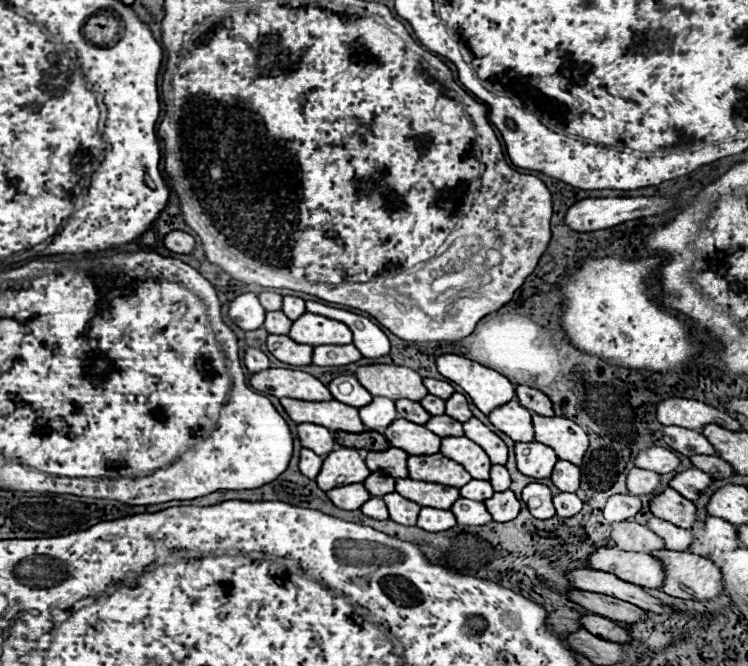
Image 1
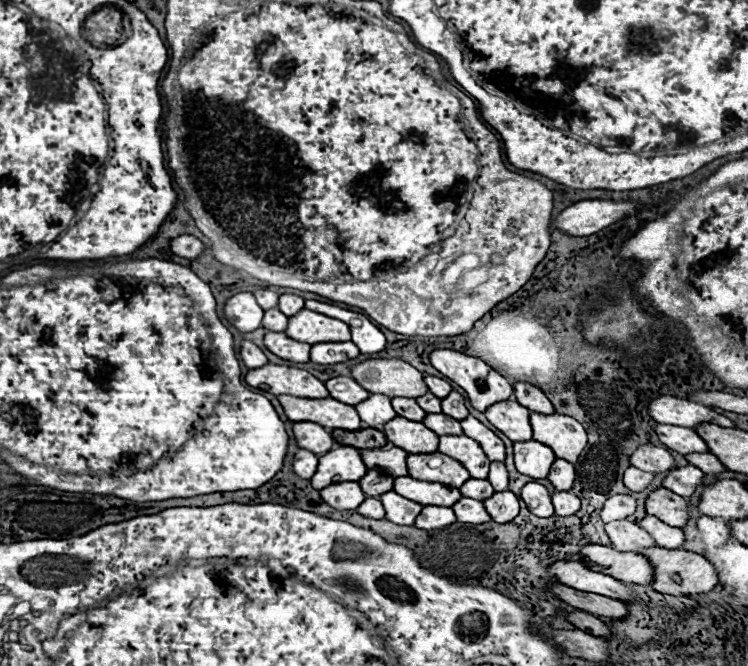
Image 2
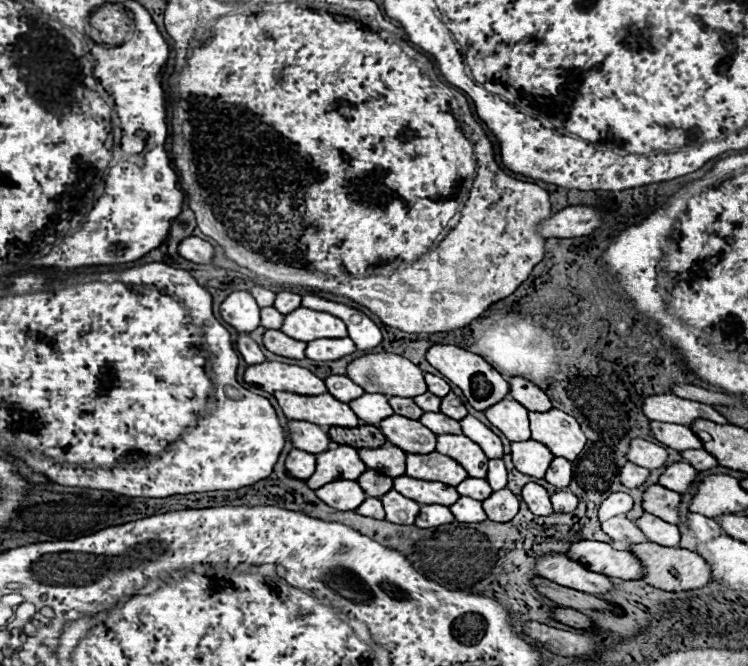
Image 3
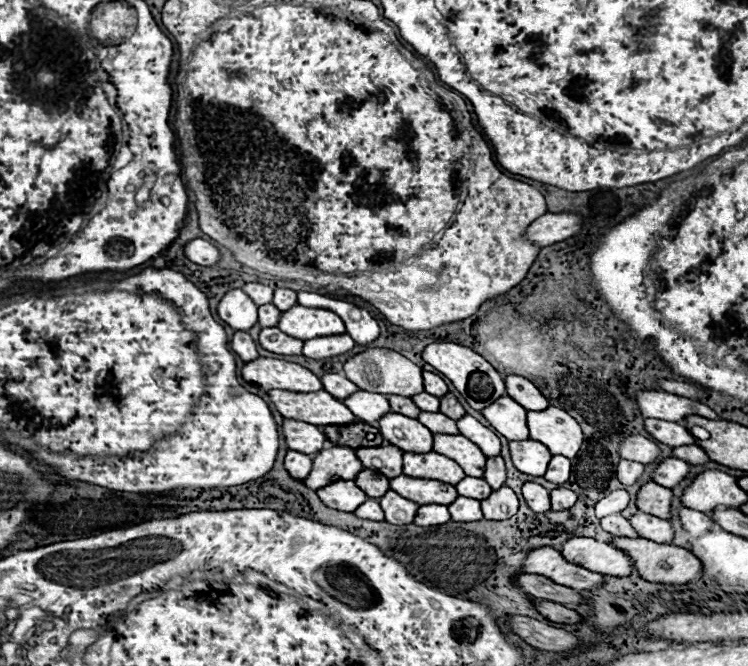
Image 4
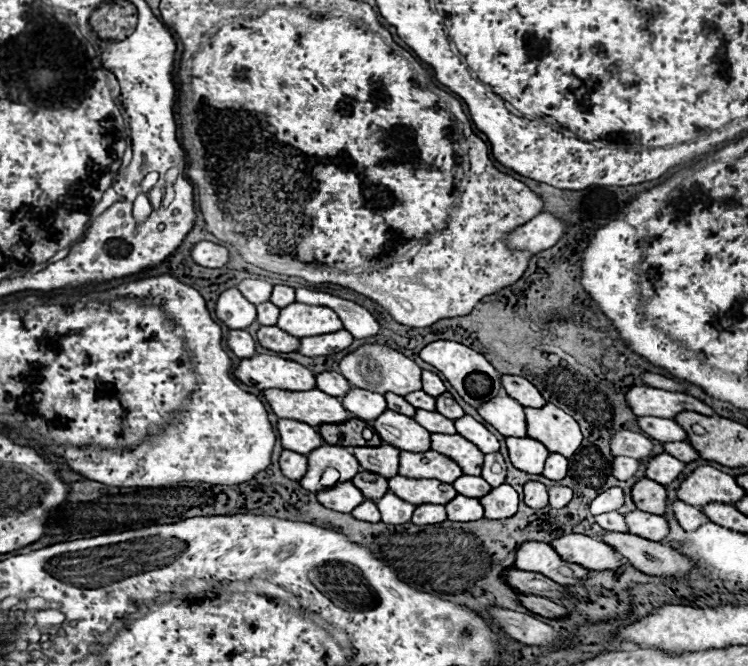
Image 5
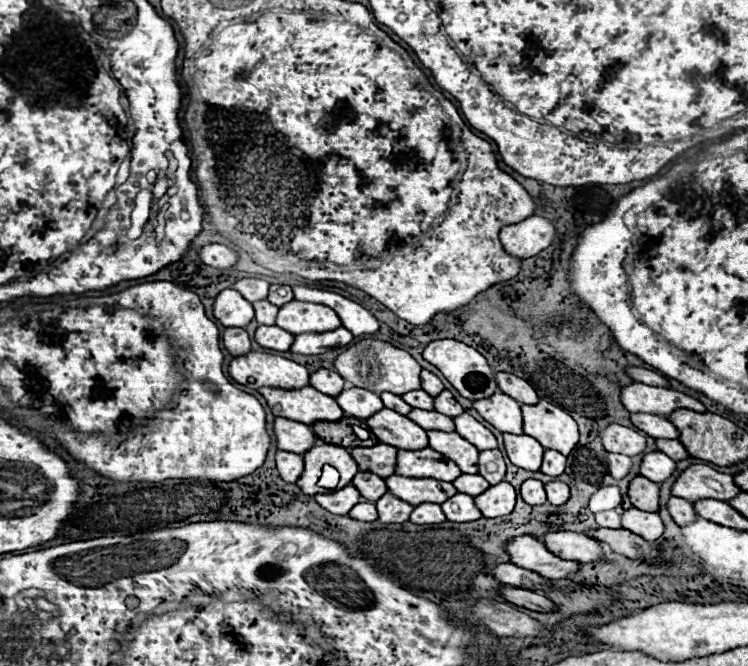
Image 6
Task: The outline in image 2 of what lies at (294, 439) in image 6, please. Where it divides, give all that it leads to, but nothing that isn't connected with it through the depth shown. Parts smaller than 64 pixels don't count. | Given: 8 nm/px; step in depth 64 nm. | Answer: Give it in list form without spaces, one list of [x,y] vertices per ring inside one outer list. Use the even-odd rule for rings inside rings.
[[[294,422],[292,426],[294,438],[300,448],[310,448],[310,452],[330,452],[334,440],[332,434],[326,432],[324,426],[314,424],[314,422]]]

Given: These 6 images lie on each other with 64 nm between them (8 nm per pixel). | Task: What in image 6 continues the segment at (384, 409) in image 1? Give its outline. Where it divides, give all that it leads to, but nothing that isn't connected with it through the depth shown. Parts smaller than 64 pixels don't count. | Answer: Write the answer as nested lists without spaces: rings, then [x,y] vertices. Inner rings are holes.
[[[356,386],[342,390],[336,396],[336,402],[348,416],[358,416],[360,420],[364,420],[366,416],[372,416],[372,412],[378,412],[378,408],[384,408],[378,394]]]

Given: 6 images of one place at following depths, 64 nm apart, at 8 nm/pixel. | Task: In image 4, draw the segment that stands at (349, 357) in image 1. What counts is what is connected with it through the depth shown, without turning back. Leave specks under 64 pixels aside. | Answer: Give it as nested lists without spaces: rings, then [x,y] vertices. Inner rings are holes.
[[[348,334],[320,336],[320,338],[312,338],[312,340],[304,340],[302,354],[308,358],[314,358],[314,360],[322,360],[322,358],[340,356],[340,354],[352,350],[354,346],[356,346],[356,342]]]

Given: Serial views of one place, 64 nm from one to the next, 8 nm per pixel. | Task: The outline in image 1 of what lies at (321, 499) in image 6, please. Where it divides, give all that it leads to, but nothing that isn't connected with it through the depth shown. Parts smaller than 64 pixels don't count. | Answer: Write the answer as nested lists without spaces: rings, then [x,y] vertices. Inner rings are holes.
[[[348,484],[328,490],[328,498],[342,510],[360,510],[362,504],[370,500],[370,492],[364,488],[364,484]]]

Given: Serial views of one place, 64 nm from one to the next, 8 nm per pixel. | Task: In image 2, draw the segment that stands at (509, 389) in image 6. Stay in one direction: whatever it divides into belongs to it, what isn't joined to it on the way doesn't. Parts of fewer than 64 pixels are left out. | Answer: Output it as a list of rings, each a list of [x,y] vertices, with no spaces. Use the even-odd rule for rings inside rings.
[[[516,382],[514,384],[514,396],[524,408],[530,408],[530,412],[554,412],[546,394],[532,384]]]

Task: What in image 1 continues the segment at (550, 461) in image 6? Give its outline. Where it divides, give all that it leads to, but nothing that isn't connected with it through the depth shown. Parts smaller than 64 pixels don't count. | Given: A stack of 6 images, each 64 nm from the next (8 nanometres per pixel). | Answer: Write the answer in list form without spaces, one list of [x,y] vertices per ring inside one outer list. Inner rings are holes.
[[[558,460],[558,464],[552,470],[552,482],[562,490],[562,492],[576,492],[580,488],[580,468],[576,464]]]

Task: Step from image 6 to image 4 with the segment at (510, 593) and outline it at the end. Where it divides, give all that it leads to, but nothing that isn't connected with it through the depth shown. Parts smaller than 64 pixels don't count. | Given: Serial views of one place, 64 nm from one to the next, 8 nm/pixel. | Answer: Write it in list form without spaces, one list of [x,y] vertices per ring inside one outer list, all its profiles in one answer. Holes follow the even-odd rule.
[[[542,600],[542,602],[536,604],[536,608],[538,608],[540,614],[544,614],[552,622],[560,622],[560,624],[578,624],[578,622],[582,622],[578,612],[562,606],[562,604],[556,604],[556,602]]]

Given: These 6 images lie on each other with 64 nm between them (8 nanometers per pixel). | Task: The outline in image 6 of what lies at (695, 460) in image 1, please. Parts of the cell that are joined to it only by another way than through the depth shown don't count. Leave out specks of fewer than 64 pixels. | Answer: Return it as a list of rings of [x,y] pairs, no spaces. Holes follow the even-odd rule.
[[[656,440],[656,446],[666,456],[672,456],[672,460],[686,460],[686,458],[690,458],[688,450],[678,440]]]

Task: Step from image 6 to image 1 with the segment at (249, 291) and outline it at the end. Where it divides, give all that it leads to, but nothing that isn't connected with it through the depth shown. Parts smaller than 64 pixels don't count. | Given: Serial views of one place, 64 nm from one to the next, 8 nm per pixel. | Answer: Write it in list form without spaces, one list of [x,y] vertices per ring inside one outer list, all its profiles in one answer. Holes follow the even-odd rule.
[[[260,292],[258,298],[260,298],[260,302],[262,302],[262,306],[264,306],[266,310],[270,310],[270,312],[282,310],[282,296],[280,296],[280,294],[274,294],[274,292]]]

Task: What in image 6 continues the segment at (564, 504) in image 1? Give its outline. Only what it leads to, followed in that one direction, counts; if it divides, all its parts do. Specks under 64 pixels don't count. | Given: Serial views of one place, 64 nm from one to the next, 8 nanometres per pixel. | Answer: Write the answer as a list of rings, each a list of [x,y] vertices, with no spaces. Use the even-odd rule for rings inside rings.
[[[548,482],[546,484],[546,494],[548,494],[548,502],[550,504],[562,506],[570,498],[570,488],[564,482]]]

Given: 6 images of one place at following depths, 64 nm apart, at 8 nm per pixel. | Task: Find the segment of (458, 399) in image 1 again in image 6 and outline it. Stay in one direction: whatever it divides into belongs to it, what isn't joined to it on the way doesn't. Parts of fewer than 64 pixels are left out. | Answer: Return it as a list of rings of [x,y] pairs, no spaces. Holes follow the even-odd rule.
[[[444,390],[444,392],[440,392],[436,398],[434,398],[434,408],[438,410],[438,412],[442,412],[442,414],[446,414],[446,416],[460,416],[464,410],[462,410],[462,406],[454,400],[454,396],[448,392],[448,390]]]

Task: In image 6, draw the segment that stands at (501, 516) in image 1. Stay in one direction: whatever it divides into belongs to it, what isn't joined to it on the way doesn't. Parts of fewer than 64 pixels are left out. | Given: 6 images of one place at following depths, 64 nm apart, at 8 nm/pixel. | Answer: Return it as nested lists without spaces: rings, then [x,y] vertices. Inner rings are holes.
[[[500,482],[500,484],[488,488],[484,494],[476,496],[474,500],[486,518],[508,516],[516,504],[516,490],[508,482]]]

